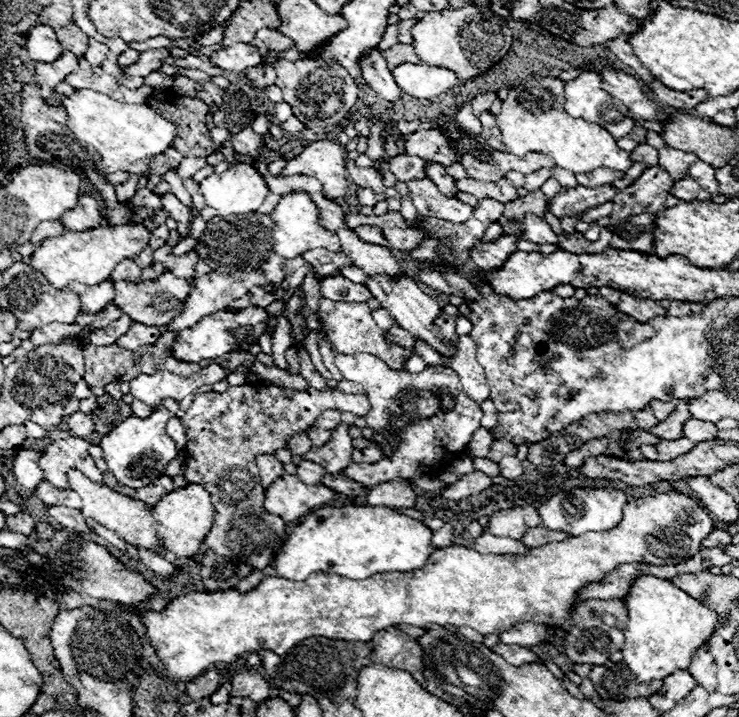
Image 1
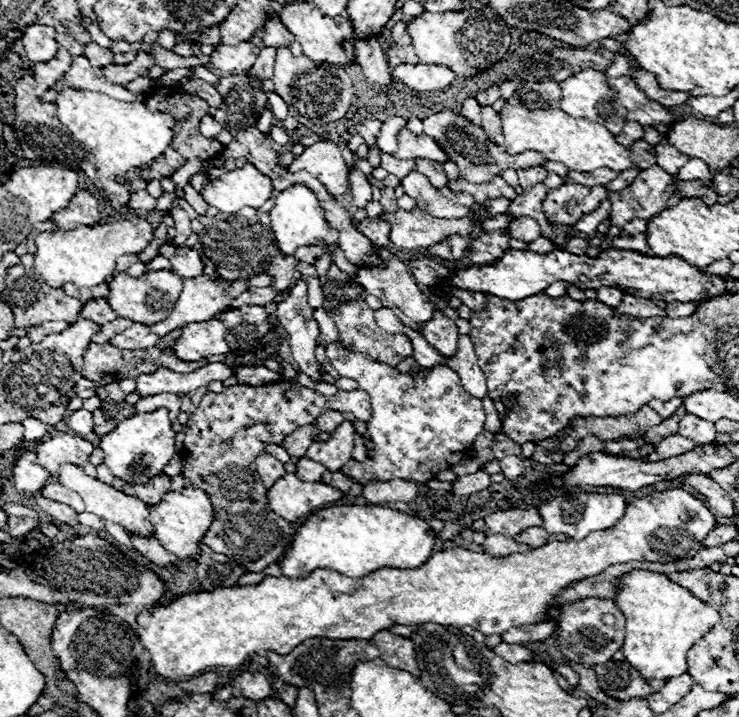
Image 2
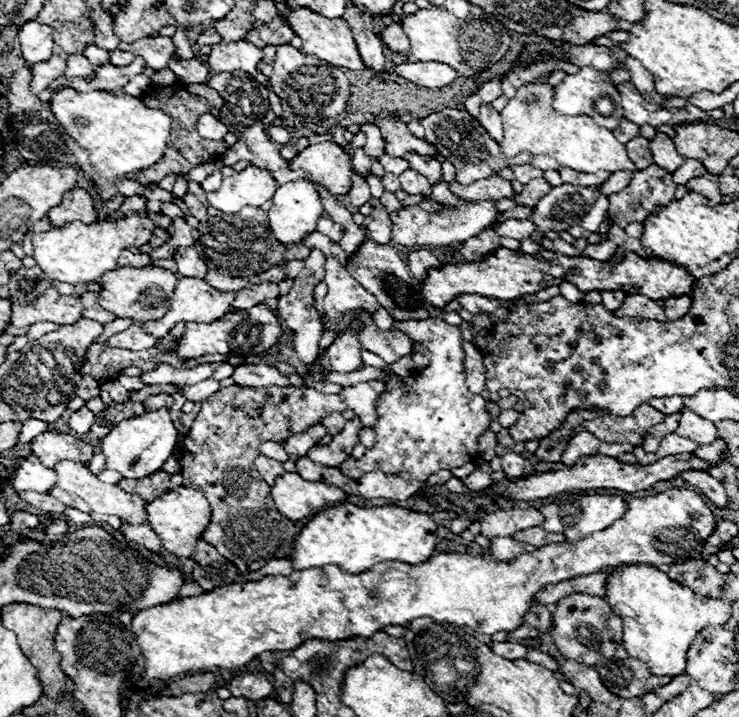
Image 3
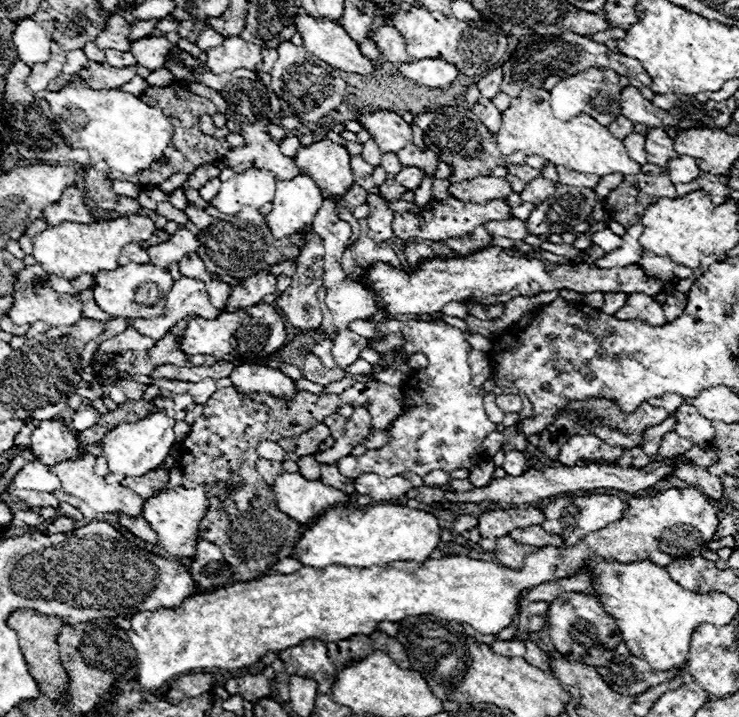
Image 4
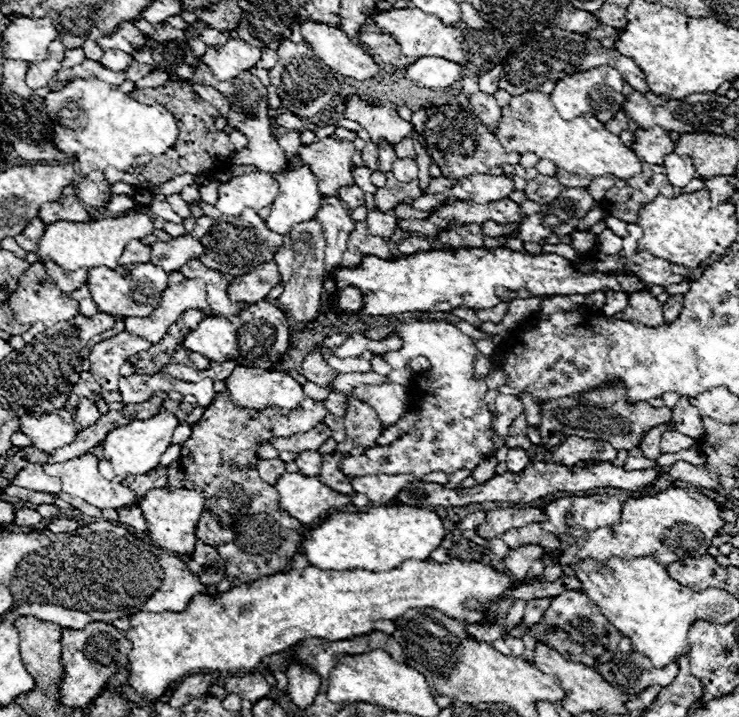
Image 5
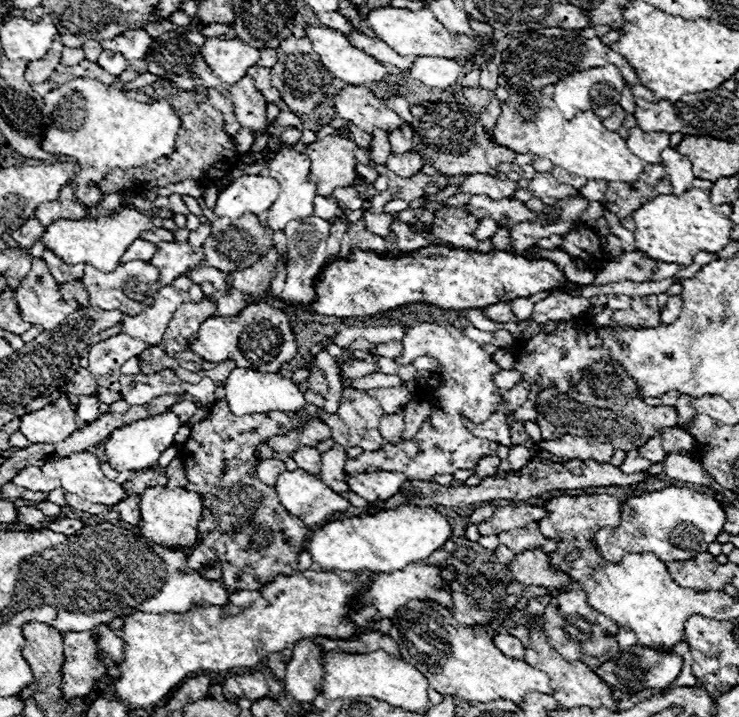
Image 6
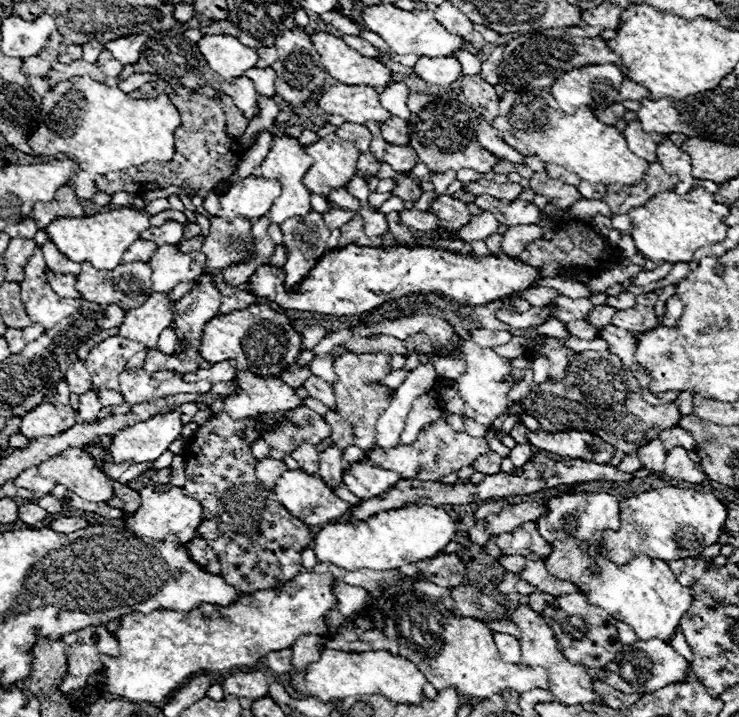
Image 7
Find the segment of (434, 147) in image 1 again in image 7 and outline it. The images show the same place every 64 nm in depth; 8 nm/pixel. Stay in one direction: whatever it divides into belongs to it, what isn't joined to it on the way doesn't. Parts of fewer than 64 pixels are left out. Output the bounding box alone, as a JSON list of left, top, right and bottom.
[318,86,392,124]

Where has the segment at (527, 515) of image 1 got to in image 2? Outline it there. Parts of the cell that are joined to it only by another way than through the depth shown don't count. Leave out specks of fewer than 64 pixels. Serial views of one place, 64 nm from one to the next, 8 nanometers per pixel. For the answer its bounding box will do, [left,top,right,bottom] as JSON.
[482,508,542,538]

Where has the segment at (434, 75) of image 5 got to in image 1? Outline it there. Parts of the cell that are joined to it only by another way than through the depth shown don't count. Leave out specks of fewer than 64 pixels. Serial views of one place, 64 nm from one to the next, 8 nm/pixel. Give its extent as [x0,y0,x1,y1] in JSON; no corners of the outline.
[392,64,460,100]

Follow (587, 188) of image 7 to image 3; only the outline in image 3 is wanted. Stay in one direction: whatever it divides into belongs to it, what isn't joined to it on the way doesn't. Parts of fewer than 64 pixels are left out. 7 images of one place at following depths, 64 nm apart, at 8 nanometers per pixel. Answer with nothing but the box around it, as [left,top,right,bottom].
[600,170,634,196]

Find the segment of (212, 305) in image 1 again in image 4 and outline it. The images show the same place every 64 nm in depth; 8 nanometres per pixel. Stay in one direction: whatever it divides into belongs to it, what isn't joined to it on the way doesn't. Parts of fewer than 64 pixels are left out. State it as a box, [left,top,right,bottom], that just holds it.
[130,276,222,342]

